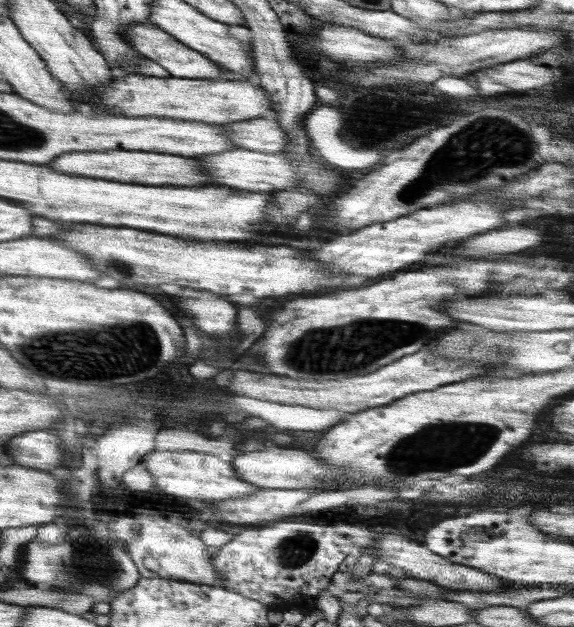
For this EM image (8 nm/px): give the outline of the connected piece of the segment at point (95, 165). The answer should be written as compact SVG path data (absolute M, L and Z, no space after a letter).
M75 152L75 154L63 154L51 162L53 168L75 174L75 176L89 176L89 178L105 178L105 180L117 180L117 182L139 182L139 184L173 184L173 186L201 186L209 182L209 174L203 170L203 166L197 164L197 160L175 156L175 154L155 154L155 152Z

